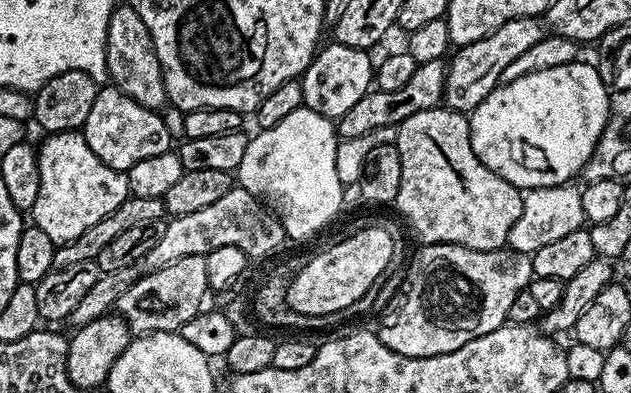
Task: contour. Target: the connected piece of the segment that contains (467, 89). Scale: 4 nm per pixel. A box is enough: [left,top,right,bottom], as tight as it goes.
[444,16,546,113]

